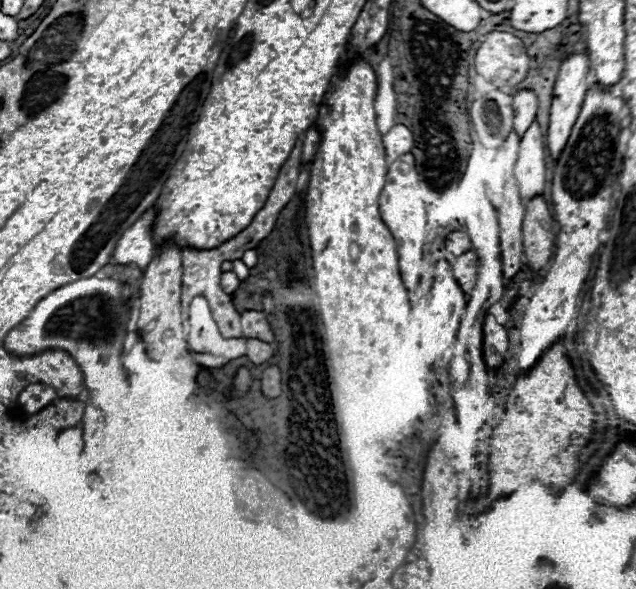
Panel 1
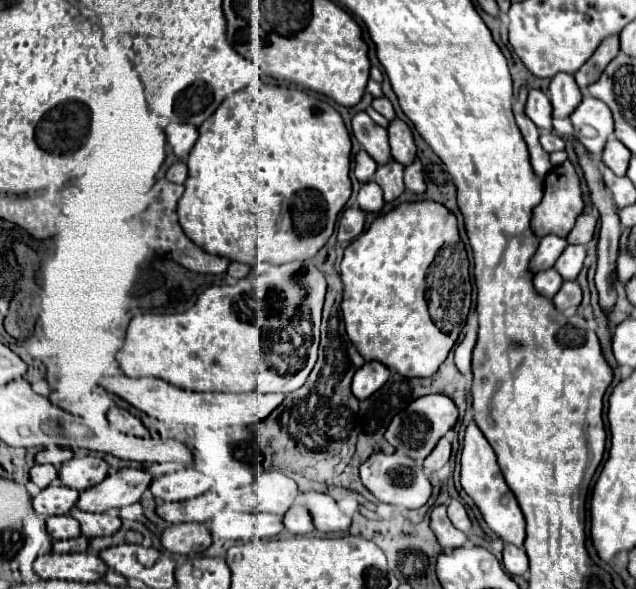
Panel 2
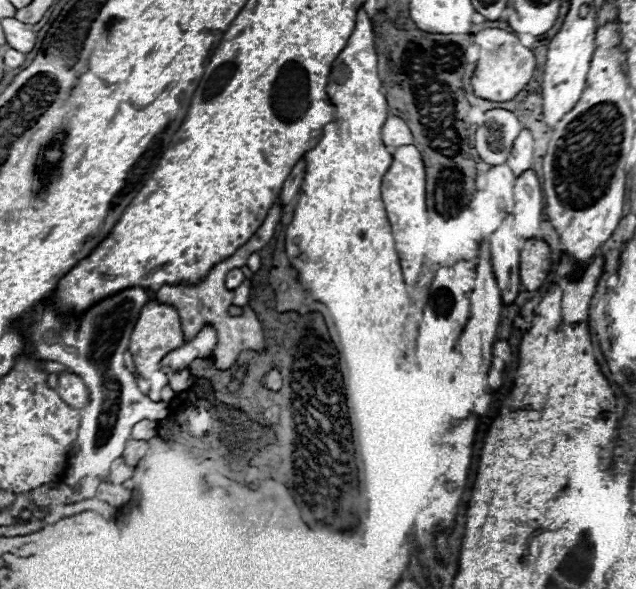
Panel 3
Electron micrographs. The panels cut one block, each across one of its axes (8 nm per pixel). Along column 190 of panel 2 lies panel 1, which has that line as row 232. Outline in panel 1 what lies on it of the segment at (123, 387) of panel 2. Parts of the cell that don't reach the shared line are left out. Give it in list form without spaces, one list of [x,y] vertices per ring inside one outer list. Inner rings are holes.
[[[410,152],[396,158],[390,164],[386,184],[380,192],[380,214],[398,244],[400,276],[402,276],[406,288],[414,290],[418,286],[418,276],[420,276],[426,228],[424,228],[424,202],[420,200],[420,194],[418,194],[418,174],[416,174],[416,166],[414,166],[414,156]]]

